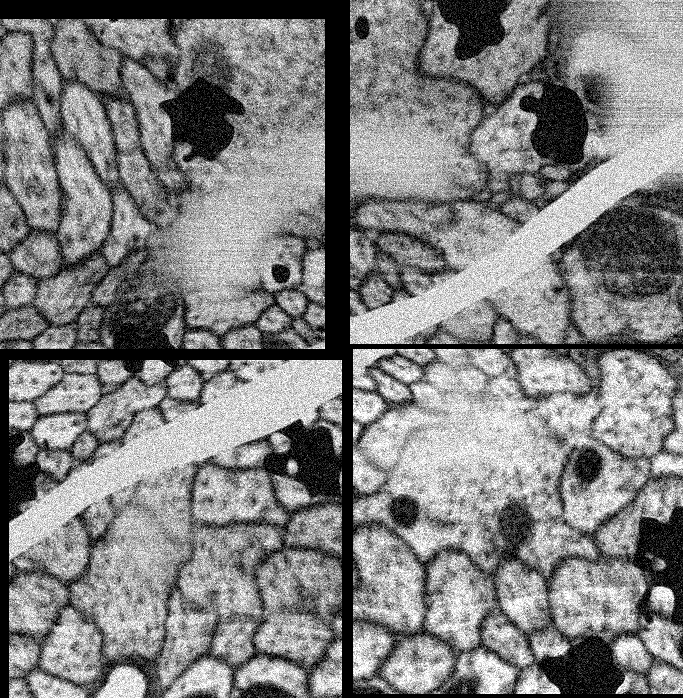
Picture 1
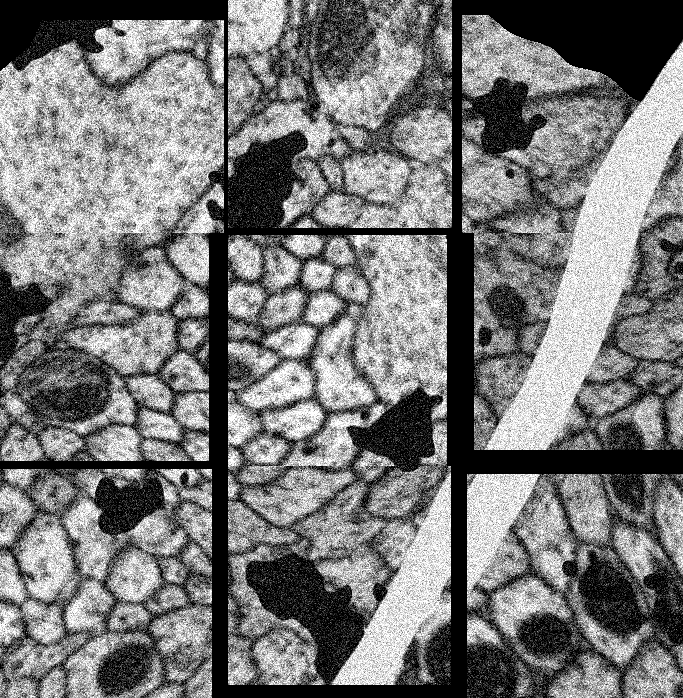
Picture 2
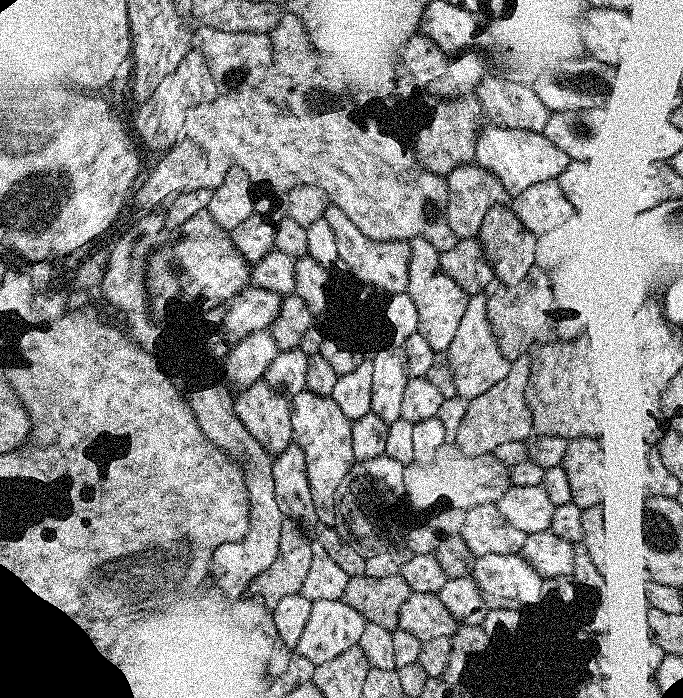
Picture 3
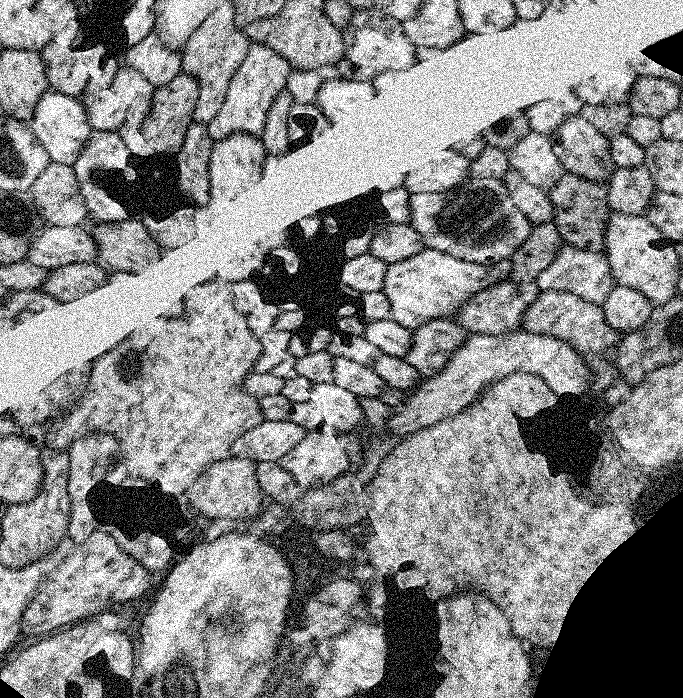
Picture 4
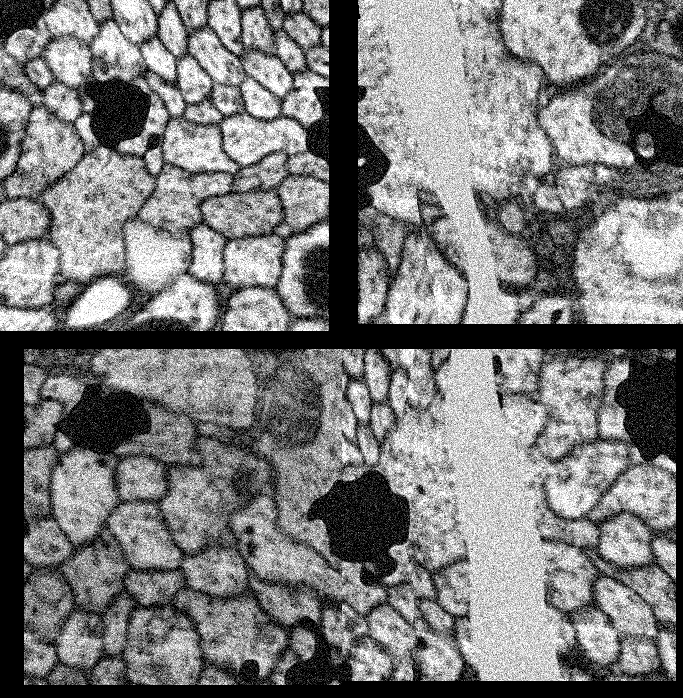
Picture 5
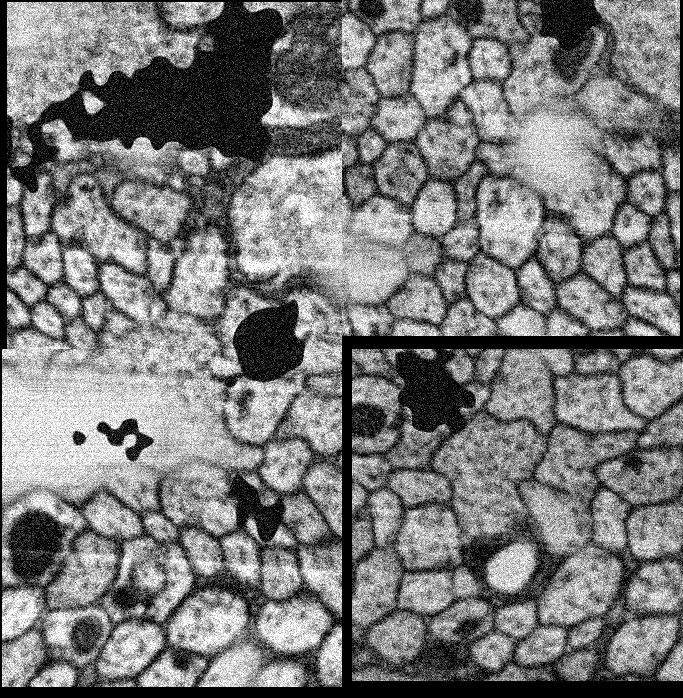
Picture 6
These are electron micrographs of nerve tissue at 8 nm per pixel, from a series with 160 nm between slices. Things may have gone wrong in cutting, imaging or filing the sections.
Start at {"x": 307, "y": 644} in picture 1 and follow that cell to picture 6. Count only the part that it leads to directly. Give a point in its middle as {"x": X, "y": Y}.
{"x": 658, "y": 531}

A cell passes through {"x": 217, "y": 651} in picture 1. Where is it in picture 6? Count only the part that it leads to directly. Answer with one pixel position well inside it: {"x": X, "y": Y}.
{"x": 610, "y": 512}

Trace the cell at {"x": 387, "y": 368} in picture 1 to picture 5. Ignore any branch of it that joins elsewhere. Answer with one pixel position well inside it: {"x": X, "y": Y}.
{"x": 301, "y": 28}

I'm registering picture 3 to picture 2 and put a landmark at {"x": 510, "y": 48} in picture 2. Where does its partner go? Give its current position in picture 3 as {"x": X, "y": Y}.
{"x": 93, "y": 28}

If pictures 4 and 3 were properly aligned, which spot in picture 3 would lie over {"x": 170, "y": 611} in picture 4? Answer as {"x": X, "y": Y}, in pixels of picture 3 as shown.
{"x": 84, "y": 142}

